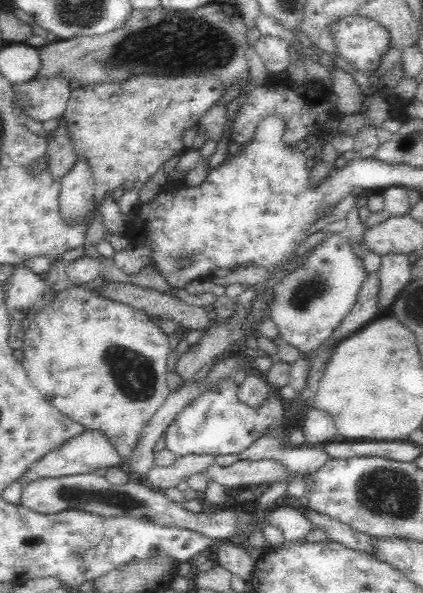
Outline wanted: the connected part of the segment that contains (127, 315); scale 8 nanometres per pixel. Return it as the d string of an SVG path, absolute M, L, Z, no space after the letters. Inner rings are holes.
M70 285L61 292L56 293L56 297L35 315L33 322L24 334L22 366L26 370L26 375L31 384L34 384L48 404L55 407L61 414L81 424L86 429L104 432L110 444L117 449L119 457L125 461L125 465L131 460L131 456L135 454L135 448L139 448L141 431L146 427L155 411L165 402L170 392L167 380L167 361L170 352L169 335L157 323L153 322L153 319L154 317L146 312L131 308L128 304L109 300L106 296L99 294L98 291L87 290L84 285Z

